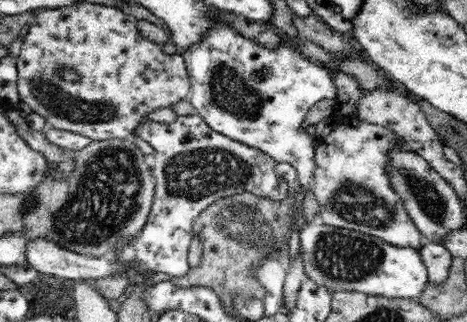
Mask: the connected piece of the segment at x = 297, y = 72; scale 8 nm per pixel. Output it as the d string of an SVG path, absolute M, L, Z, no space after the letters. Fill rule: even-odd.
M222 25L212 28L199 44L180 51L185 59L185 66L191 81L188 100L196 108L197 114L214 130L241 144L264 152L277 163L292 164L297 171L295 184L304 192L313 189L316 137L305 132L304 119L308 110L320 100L334 100L336 86L332 79L330 67L312 62L310 58L292 46L282 43L278 48L266 48L254 42L234 28Z

